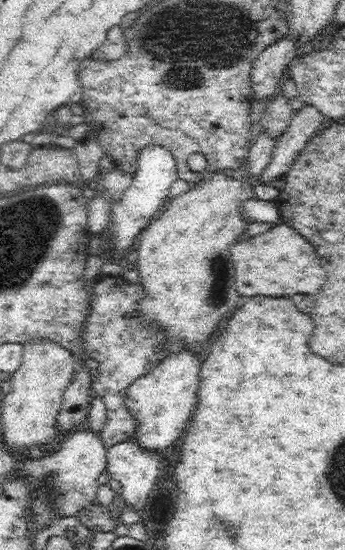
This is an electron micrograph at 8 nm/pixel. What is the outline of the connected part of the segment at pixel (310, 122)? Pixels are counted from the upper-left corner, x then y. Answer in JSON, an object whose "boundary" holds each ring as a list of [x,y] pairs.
{"boundary":[[[297,101],[297,106],[285,131],[278,135],[278,142],[272,160],[262,171],[263,184],[270,184],[273,179],[283,175],[289,163],[295,159],[297,151],[303,149],[305,141],[320,128],[324,115],[315,104]]]}

